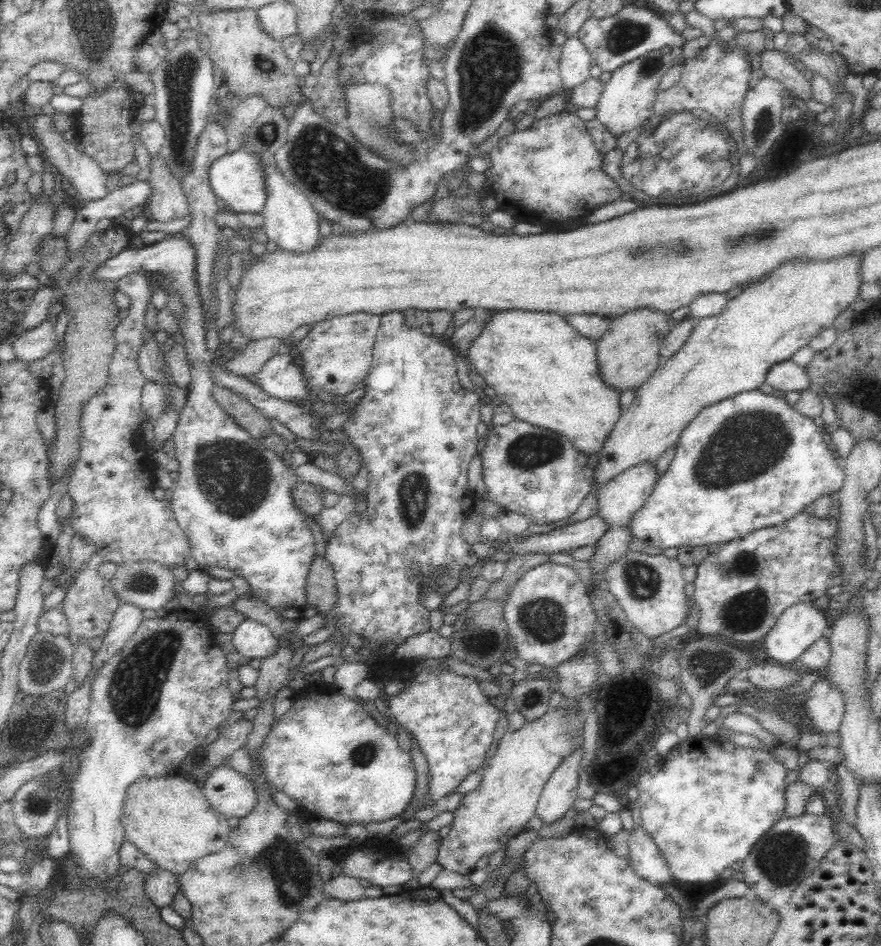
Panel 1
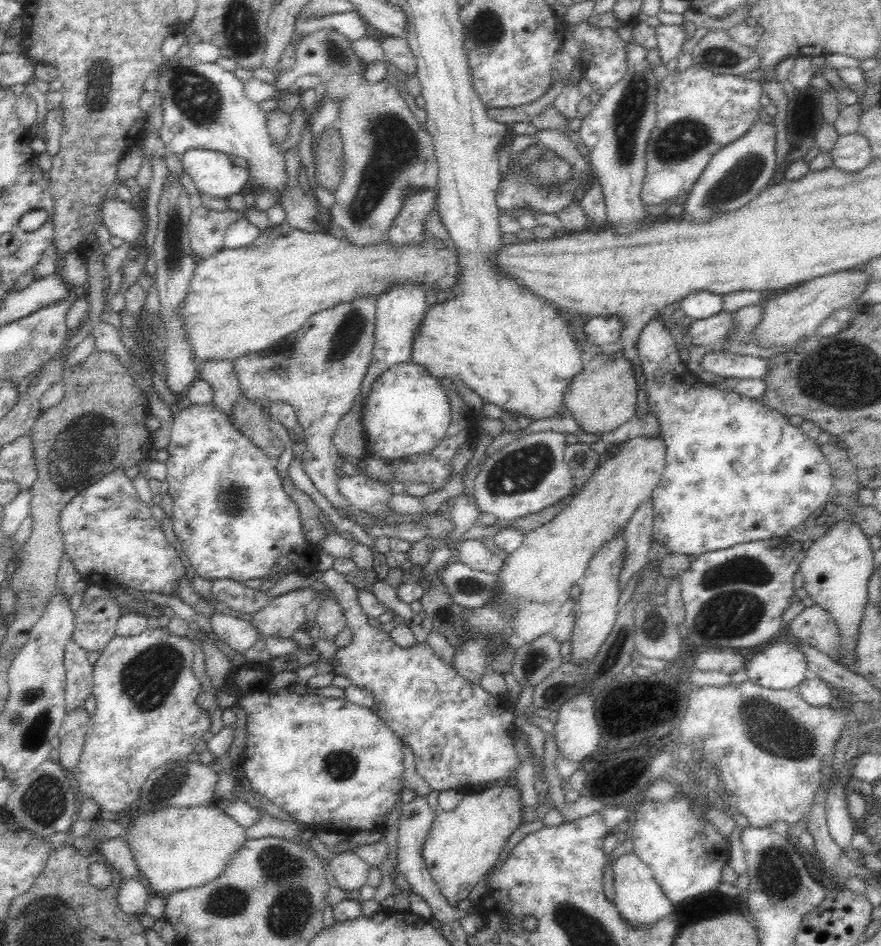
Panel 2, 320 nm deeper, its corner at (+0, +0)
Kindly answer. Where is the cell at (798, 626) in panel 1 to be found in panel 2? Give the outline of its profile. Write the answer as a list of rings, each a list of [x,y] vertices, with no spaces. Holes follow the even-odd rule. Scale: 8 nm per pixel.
[[[790,639],[763,646],[762,652],[746,664],[747,678],[764,688],[796,689],[809,677],[804,653],[796,649],[796,643]]]

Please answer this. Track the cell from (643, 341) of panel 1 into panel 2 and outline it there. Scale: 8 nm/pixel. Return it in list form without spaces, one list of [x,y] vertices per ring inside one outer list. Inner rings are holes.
[[[598,355],[570,382],[563,392],[564,411],[570,411],[586,434],[606,436],[635,416],[638,388],[633,368],[623,356]]]

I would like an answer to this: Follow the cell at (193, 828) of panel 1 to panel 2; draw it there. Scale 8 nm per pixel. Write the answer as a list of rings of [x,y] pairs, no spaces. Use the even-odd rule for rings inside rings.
[[[216,803],[206,806],[193,806],[190,808],[168,807],[152,811],[150,814],[142,814],[142,816],[138,816],[138,818],[134,820],[134,824],[132,824],[132,826],[130,826],[130,830],[128,830],[128,837],[125,837],[124,840],[127,843],[127,847],[132,852],[135,864],[138,866],[138,870],[141,874],[141,880],[148,886],[148,889],[153,895],[162,897],[168,893],[198,888],[200,886],[208,885],[208,882],[214,882],[222,876],[224,869],[226,869],[228,864],[232,862],[232,858],[236,858],[236,854],[238,854],[238,852],[240,852],[248,842],[246,830],[242,826],[239,826],[230,816],[227,816],[222,807]]]

